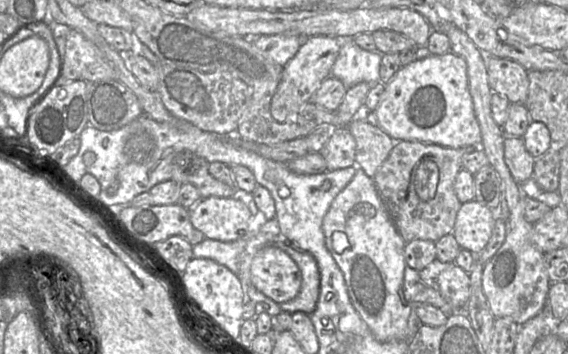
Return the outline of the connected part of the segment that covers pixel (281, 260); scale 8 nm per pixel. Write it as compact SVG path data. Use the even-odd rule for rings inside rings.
M266 245L252 259L252 285L276 303L294 299L300 291L302 275L296 262L282 249Z

